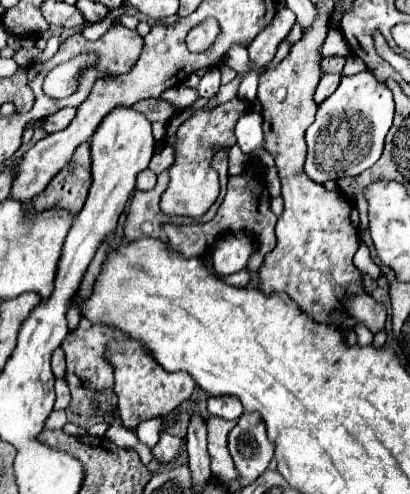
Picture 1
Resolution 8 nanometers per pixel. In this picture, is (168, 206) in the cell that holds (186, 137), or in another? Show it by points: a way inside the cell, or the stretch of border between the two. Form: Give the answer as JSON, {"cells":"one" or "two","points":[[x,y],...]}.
{"cells":"one","points":[[177,171]]}

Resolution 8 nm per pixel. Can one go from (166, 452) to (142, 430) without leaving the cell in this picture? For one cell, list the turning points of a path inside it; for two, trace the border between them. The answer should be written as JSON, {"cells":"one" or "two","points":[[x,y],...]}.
{"cells":"two","points":[[150,448],[153,448],[156,444],[158,444],[160,439],[159,435],[162,434],[162,430],[165,430]]}

